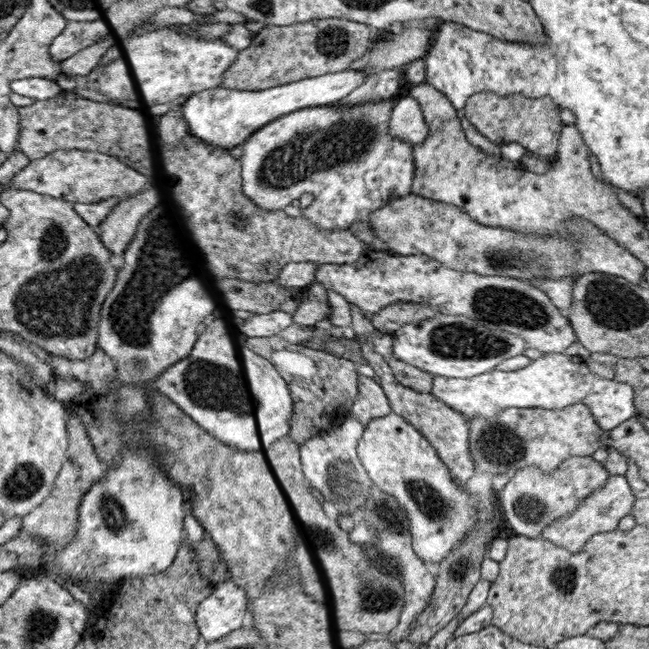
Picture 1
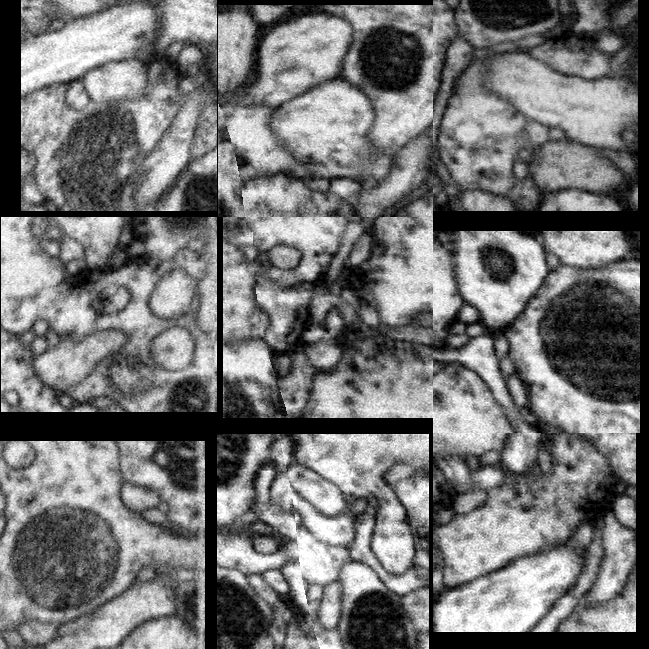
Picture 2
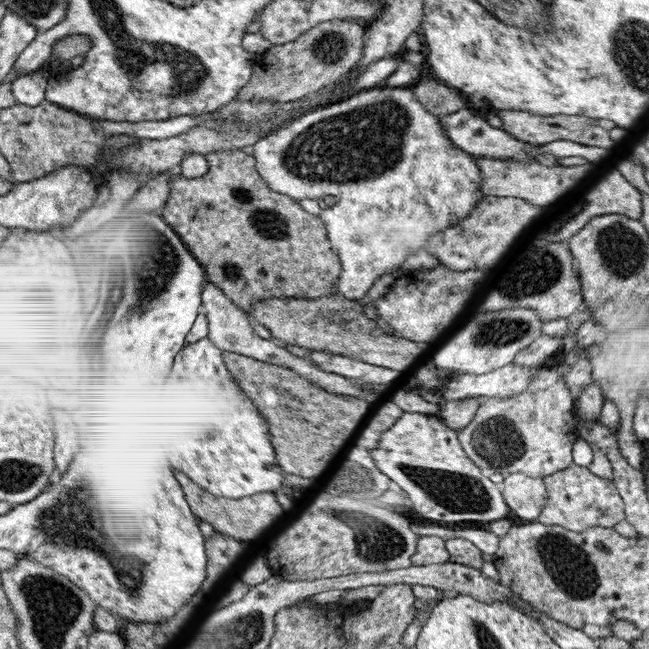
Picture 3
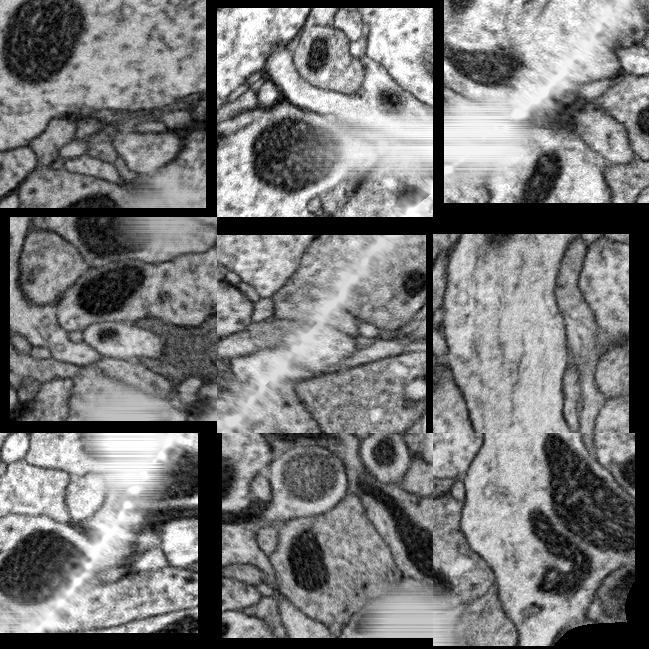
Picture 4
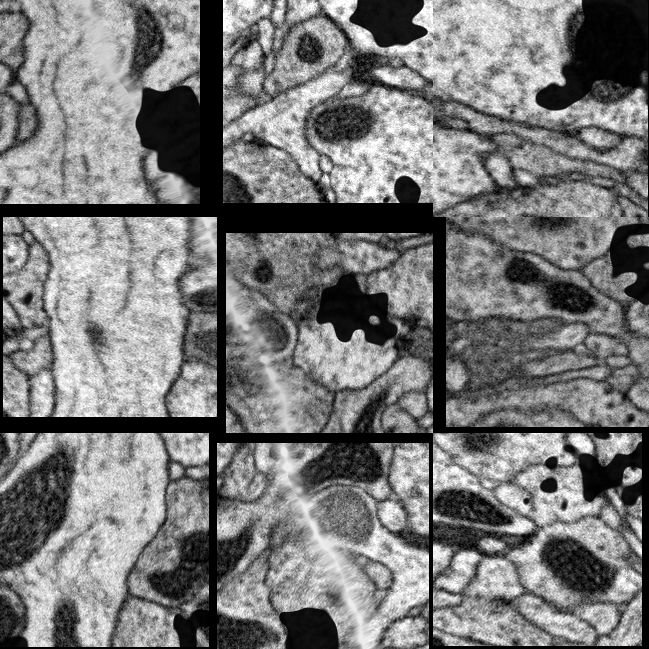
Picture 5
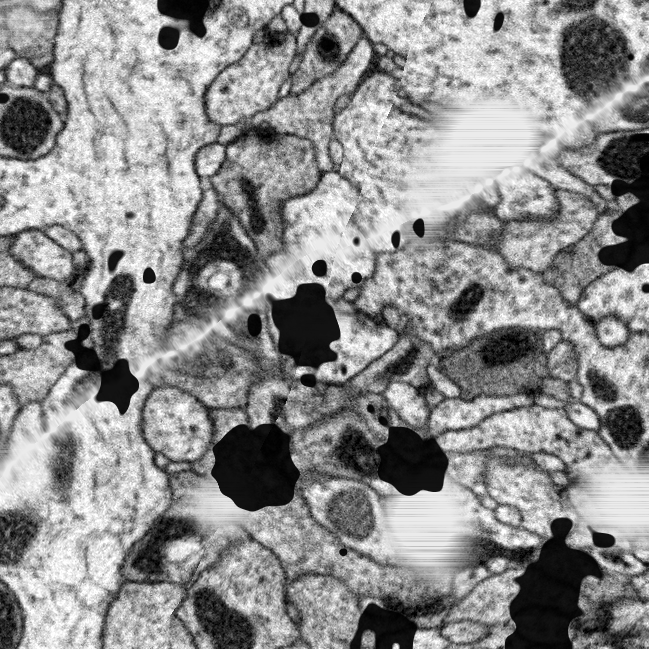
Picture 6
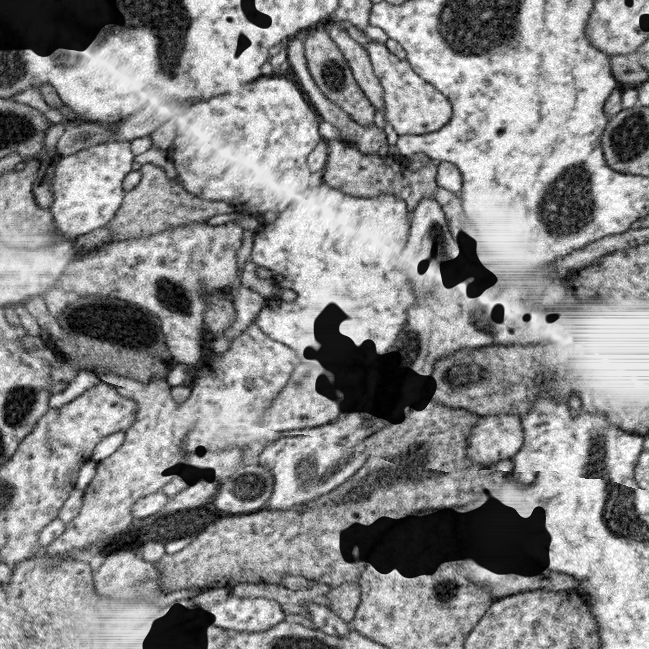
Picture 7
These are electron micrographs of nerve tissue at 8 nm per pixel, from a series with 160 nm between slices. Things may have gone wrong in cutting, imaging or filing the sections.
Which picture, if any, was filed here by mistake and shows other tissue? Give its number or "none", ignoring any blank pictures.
2

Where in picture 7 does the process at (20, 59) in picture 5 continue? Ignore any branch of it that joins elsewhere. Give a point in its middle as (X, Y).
(631, 68)

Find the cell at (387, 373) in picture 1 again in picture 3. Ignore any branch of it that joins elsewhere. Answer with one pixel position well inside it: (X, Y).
(456, 414)

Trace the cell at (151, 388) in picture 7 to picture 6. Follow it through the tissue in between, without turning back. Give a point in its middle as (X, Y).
(547, 510)

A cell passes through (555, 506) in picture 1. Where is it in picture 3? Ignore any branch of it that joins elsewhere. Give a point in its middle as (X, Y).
(525, 496)

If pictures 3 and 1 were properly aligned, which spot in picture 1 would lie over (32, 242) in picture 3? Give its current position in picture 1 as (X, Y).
(38, 207)

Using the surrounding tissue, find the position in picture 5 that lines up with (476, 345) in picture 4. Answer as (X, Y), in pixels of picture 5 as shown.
(165, 304)

